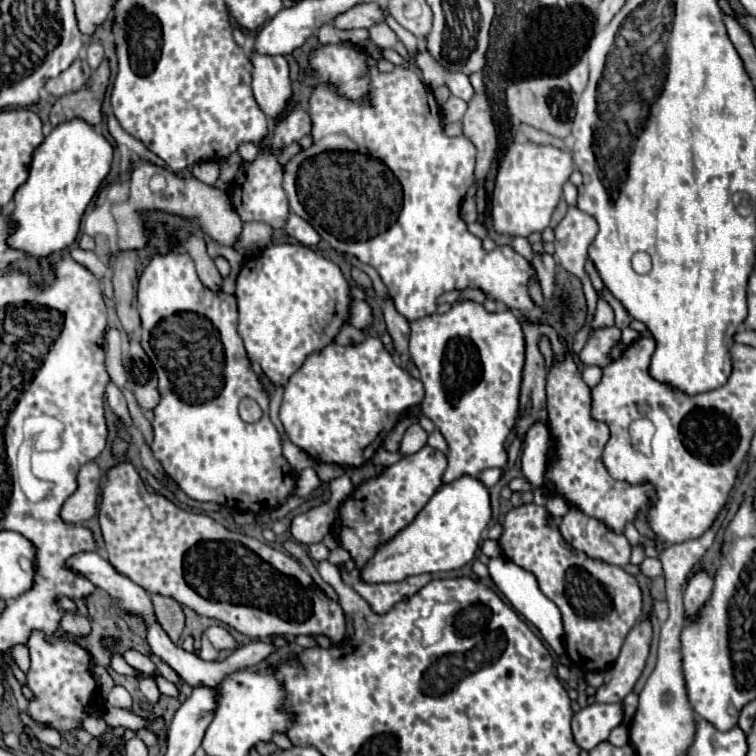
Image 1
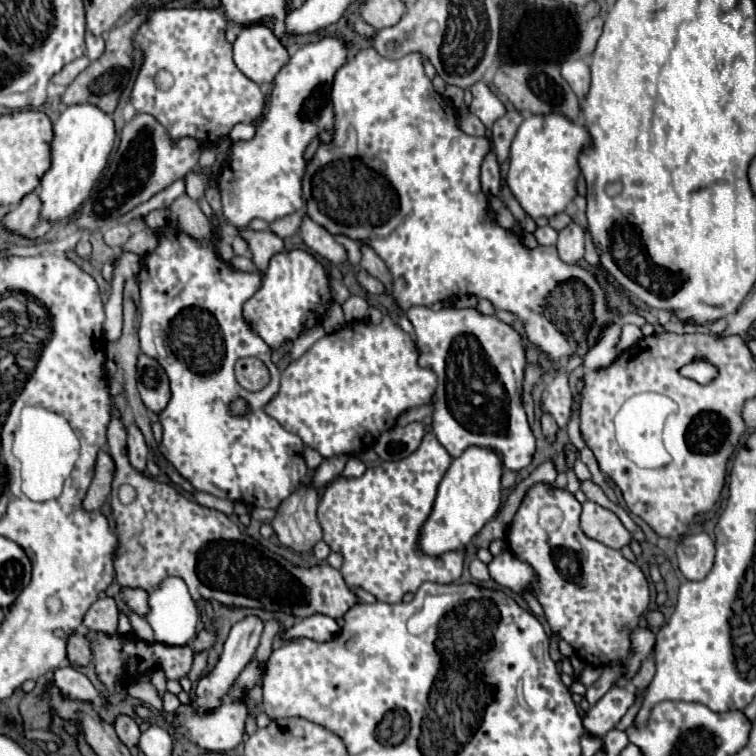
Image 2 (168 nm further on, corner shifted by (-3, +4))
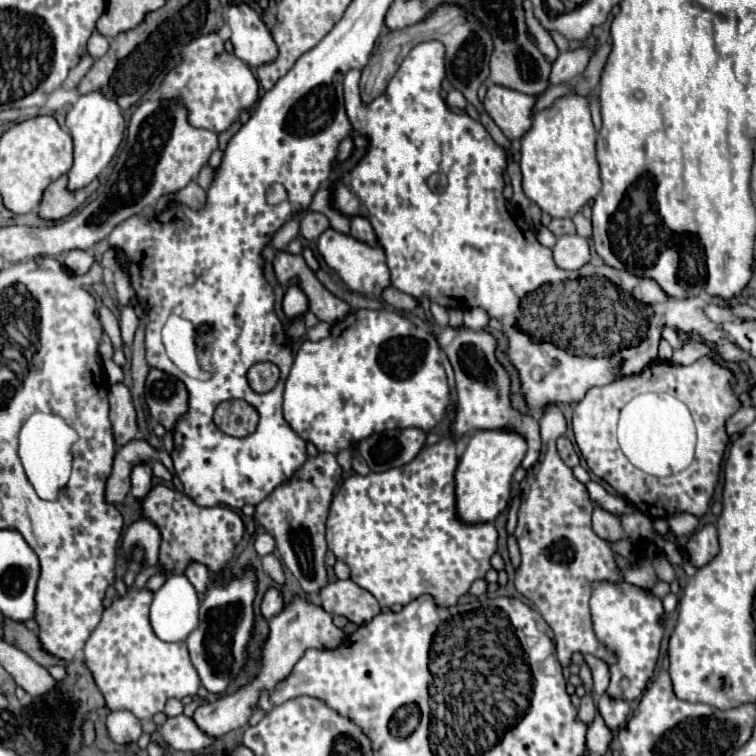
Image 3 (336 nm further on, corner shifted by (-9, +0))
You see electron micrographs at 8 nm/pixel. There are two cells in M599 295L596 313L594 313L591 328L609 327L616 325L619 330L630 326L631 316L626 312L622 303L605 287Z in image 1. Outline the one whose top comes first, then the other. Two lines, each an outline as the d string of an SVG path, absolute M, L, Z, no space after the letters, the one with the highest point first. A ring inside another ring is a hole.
M605 287L597 293L599 297L602 297L603 300L606 300L612 309L614 310L614 325L619 328L619 330L623 330L626 327L630 326L630 322L632 320L631 316L626 312L622 303L611 294L610 290L607 290Z
M602 297L598 298L598 305L596 308L596 313L594 313L593 322L591 325L591 328L600 328L600 327L609 327L614 325L614 310L612 309L612 306L606 302L606 300L603 300Z

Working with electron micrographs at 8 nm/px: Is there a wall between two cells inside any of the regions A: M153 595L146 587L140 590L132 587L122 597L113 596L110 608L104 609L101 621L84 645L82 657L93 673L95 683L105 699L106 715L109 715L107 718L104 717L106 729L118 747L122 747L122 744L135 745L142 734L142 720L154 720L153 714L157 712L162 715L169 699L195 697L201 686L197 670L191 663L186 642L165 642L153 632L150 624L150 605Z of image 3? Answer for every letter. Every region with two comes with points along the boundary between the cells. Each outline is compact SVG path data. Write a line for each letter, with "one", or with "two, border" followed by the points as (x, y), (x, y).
A: two, border (107, 712), (125, 709), (131, 711), (141, 721)

